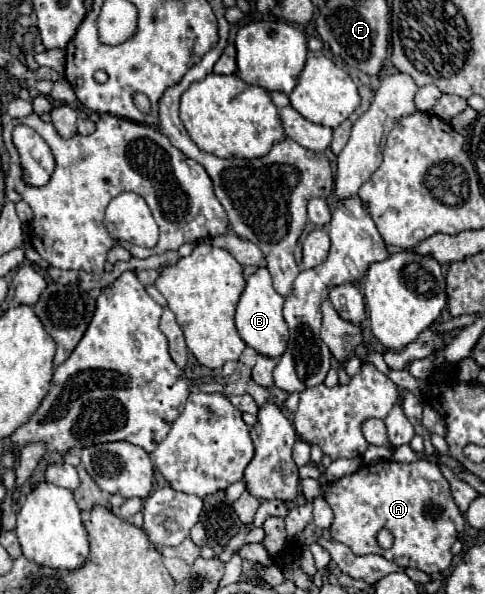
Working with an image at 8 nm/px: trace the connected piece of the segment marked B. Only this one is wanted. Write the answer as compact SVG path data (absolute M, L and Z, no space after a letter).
M258 268L256 274L246 278L246 288L236 306L236 328L250 348L268 358L280 358L280 354L284 354L284 346L288 346L288 326L282 318L282 304L284 298L274 290L266 268Z

